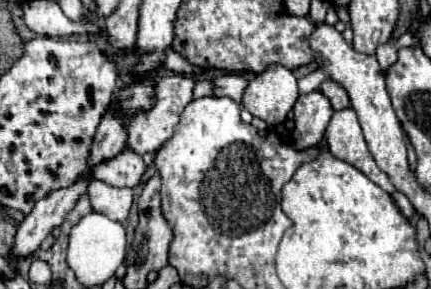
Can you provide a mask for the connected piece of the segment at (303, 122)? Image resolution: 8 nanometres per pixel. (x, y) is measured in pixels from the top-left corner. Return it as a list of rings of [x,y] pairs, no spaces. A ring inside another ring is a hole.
[[[320,90],[302,94],[294,104],[294,122],[296,122],[296,128],[292,132],[294,146],[320,144],[332,114],[334,108]]]

